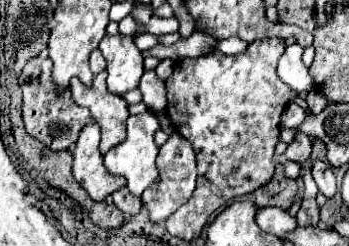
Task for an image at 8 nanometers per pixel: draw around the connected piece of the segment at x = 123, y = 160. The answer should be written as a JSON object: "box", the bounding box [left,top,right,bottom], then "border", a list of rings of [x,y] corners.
{"box":[104,111,160,197],"border":[[[144,111],[140,115],[130,115],[128,117],[128,137],[112,147],[106,155],[104,155],[104,165],[110,173],[114,175],[124,175],[128,181],[128,189],[130,193],[134,193],[136,197],[142,195],[142,191],[156,181],[158,177],[158,167],[156,167],[156,155],[158,155],[158,147],[154,143],[154,133],[160,129],[160,121],[156,115],[152,115],[152,111]]]}

